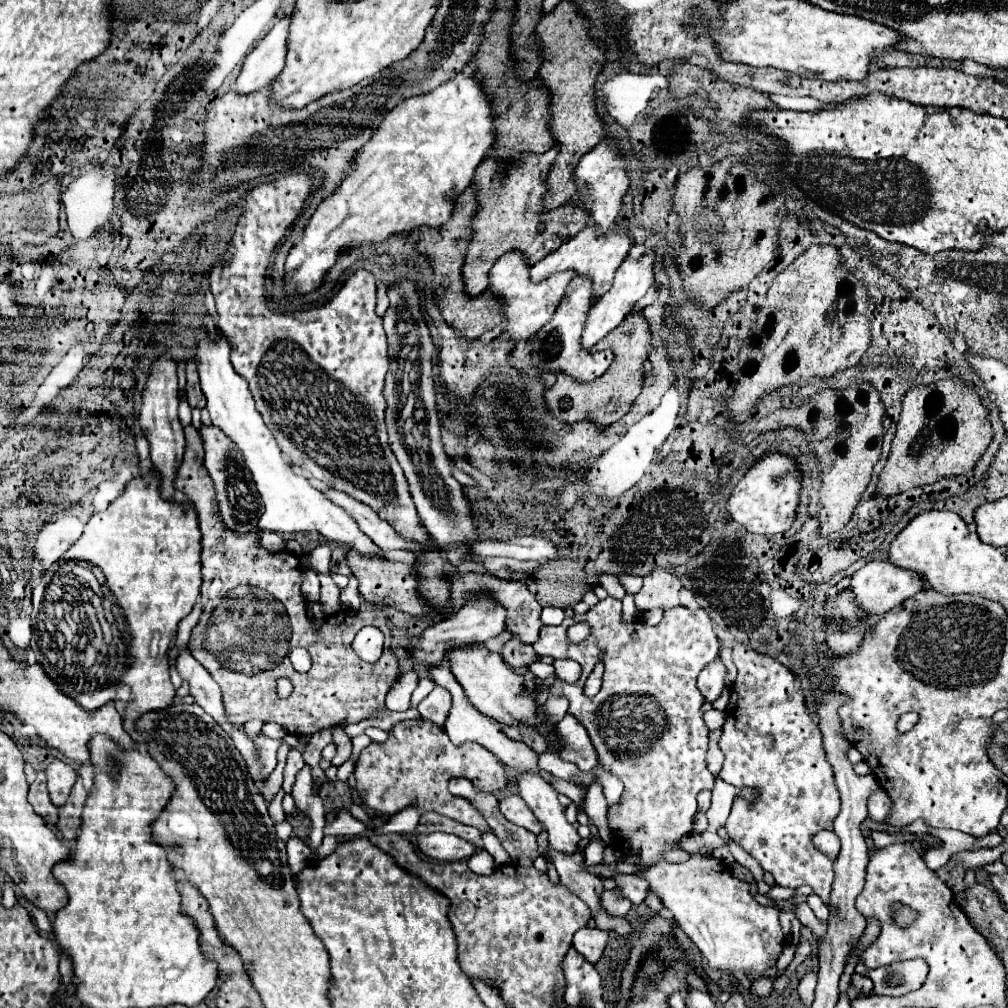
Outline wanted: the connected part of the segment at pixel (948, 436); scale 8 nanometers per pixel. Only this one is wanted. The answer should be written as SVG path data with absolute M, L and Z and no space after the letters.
M962 376L938 380L926 386L912 386L902 402L896 436L888 462L880 474L876 494L890 496L914 486L932 484L944 476L958 476L970 470L992 442L990 412L978 392Z

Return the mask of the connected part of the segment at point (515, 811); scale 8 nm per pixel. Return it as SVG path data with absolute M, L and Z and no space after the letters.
M512 794L512 796L502 798L500 800L500 812L512 824L522 826L522 828L528 828L534 834L540 834L540 830L542 830L540 824L538 824L538 820L536 820L536 816L534 816L534 812L524 804L524 800L518 794Z

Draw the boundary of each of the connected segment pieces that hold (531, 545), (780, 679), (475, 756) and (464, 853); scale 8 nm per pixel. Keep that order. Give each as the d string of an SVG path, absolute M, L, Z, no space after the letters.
M522 536L508 540L480 540L472 548L472 554L478 558L486 556L508 556L516 560L536 560L540 564L548 560L560 560L560 548L542 536Z
M744 646L732 650L732 660L738 668L738 676L732 686L728 708L724 712L726 722L722 726L724 732L720 738L720 748L726 758L720 770L720 778L736 788L758 788L760 796L754 802L734 798L726 830L738 846L742 846L752 858L760 862L766 872L774 876L776 884L788 888L808 884L824 900L824 904L830 906L830 890L834 880L833 861L820 854L820 850L816 850L810 842L812 834L833 825L841 806L832 766L824 756L822 734L806 708L804 696L794 686L794 674L786 666L768 654L760 654Z
M424 718L396 724L384 744L368 744L358 756L354 776L358 796L372 810L392 816L408 804L418 804L420 812L442 812L442 816L474 826L480 832L486 832L488 824L466 798L448 792L448 780L452 776L468 778L476 784L476 788L486 792L496 792L506 784L504 766L500 760L496 760L496 756L492 756L492 752L480 744L454 746L444 728Z
M428 834L428 836L418 836L420 840L420 850L436 860L444 862L456 862L462 858L470 858L478 852L476 844L470 844L468 840L462 840L454 834Z

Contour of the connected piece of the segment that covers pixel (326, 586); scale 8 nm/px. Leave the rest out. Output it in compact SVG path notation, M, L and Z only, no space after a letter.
M320 576L320 584L322 584L322 592L320 592L320 604L324 614L334 614L340 610L340 588L332 582L332 578L328 576Z

